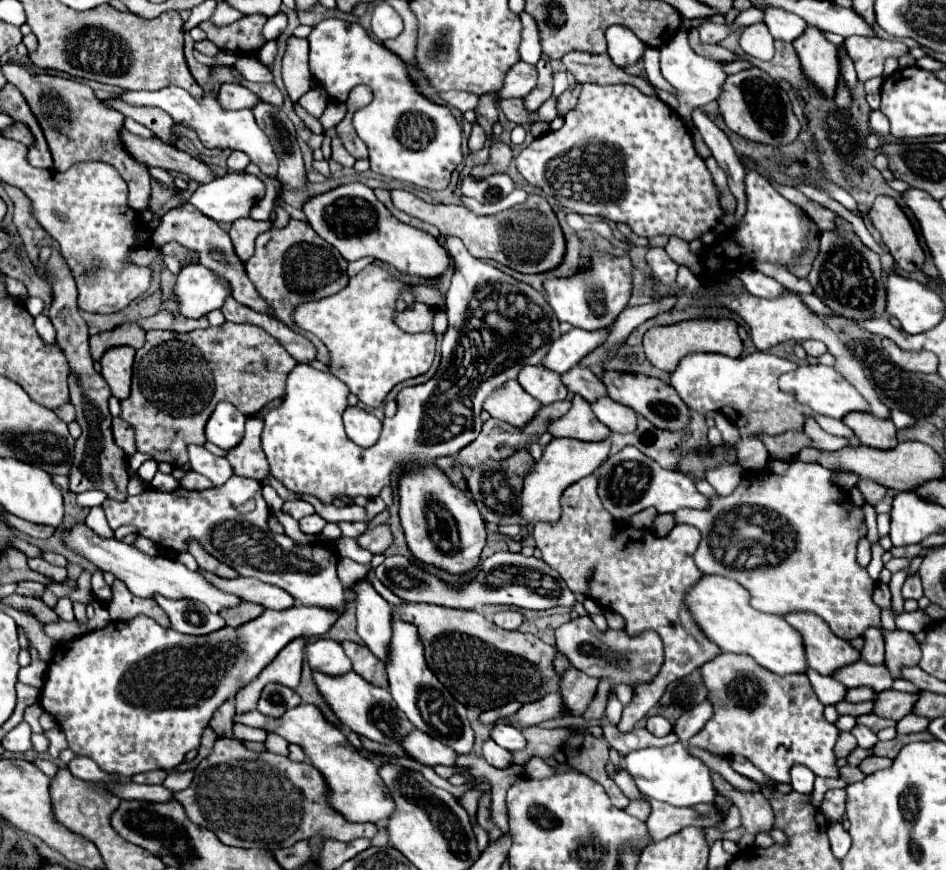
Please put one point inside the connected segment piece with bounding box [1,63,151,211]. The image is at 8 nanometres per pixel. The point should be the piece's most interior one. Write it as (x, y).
(77, 126)

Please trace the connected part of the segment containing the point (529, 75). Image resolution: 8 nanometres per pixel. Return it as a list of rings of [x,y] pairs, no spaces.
[[[519,61],[505,75],[505,83],[497,95],[501,99],[511,99],[511,97],[523,99],[535,85],[537,85],[537,73],[535,73],[533,65]]]

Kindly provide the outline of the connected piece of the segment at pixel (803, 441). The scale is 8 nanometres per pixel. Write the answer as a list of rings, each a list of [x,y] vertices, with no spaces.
[[[789,431],[783,435],[766,436],[763,435],[761,440],[769,451],[771,459],[779,459],[779,461],[791,461],[803,447],[807,447],[809,439],[803,431]]]

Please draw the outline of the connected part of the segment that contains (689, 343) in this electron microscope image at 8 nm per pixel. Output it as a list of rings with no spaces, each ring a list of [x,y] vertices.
[[[699,319],[699,321],[683,321],[669,327],[653,327],[643,337],[645,357],[651,365],[665,373],[673,373],[677,363],[691,353],[721,353],[727,357],[739,357],[743,351],[743,343],[737,335],[737,325],[731,319]]]

